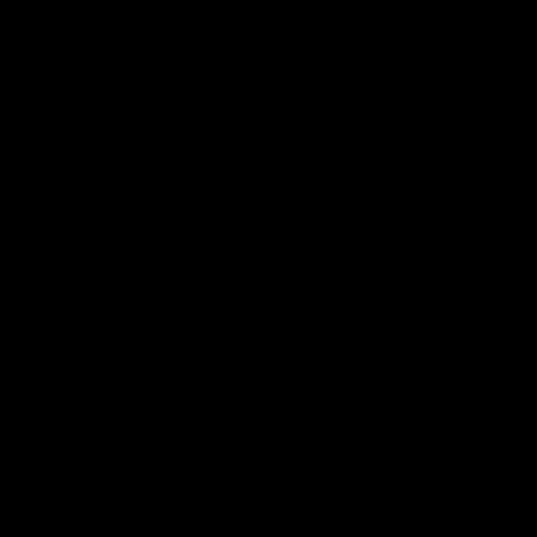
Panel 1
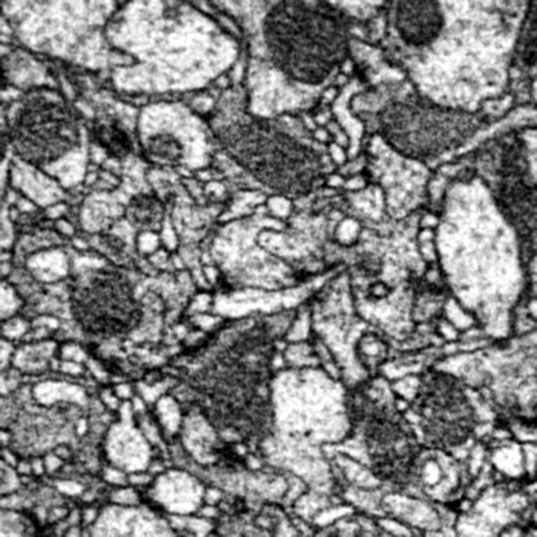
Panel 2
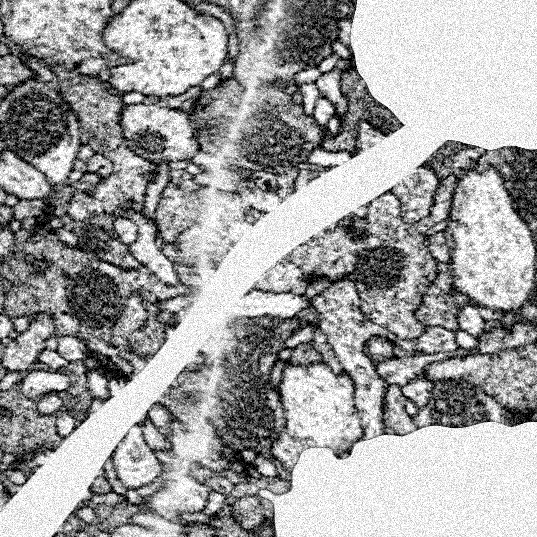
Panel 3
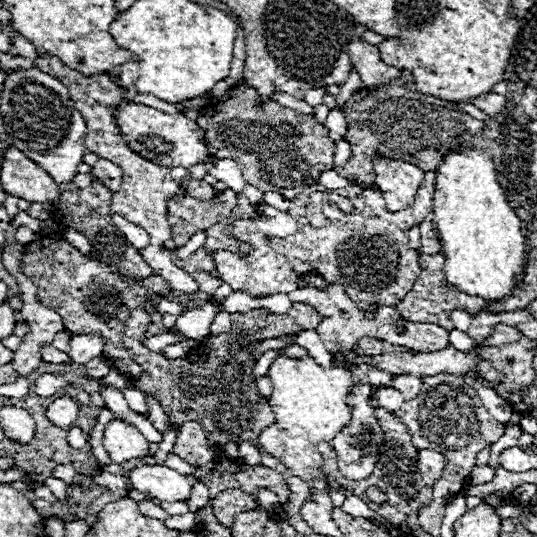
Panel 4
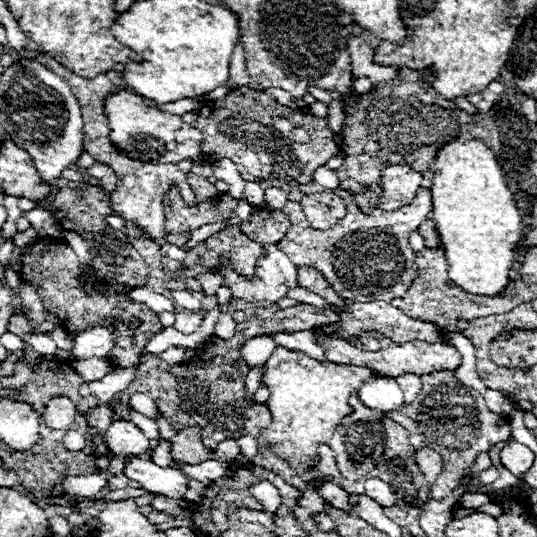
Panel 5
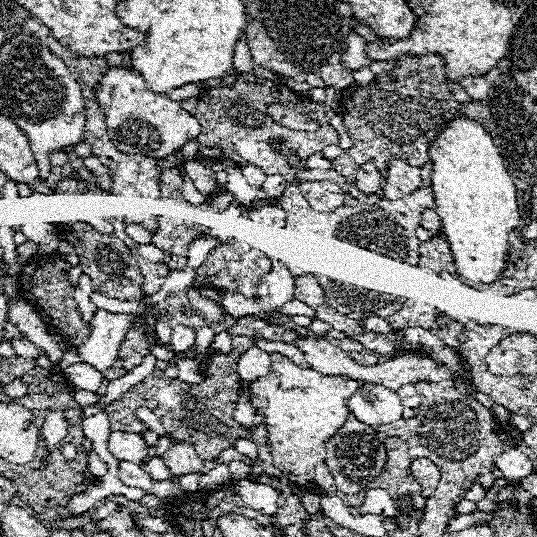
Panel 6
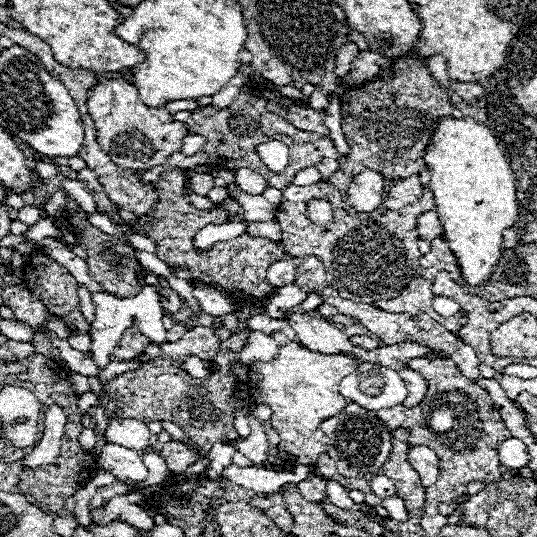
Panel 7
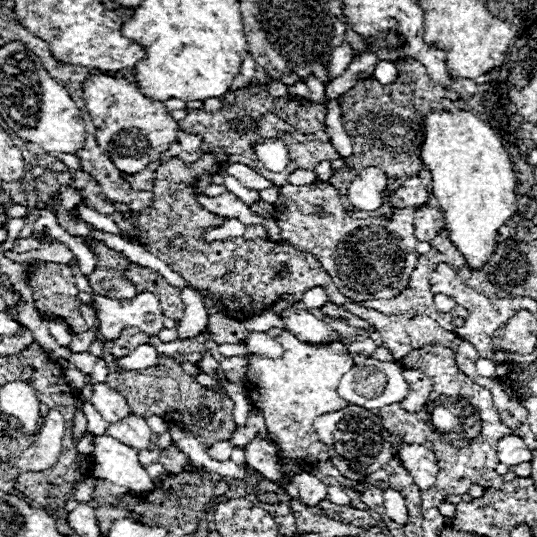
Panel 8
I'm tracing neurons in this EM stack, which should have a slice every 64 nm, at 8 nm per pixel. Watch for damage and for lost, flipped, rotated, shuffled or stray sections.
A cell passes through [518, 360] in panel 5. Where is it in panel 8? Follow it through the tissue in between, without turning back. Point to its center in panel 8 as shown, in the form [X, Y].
[520, 334]

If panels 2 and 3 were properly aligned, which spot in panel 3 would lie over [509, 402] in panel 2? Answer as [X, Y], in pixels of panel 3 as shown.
[523, 409]

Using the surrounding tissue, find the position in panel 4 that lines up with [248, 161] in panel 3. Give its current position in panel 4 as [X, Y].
[262, 184]

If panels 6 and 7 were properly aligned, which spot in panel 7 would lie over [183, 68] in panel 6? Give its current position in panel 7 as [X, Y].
[181, 84]

